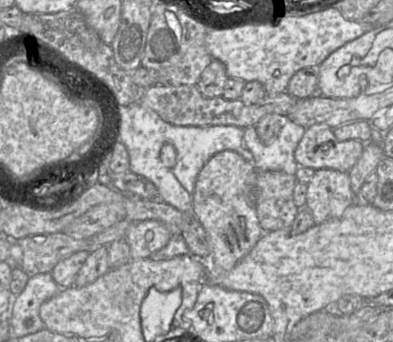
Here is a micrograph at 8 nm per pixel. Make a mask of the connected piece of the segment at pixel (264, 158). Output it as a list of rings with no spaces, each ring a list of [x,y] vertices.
[[[286,118],[277,138],[271,144],[264,144],[259,139],[255,126],[245,128],[244,144],[253,155],[255,169],[258,172],[282,171],[295,175],[299,165],[294,152],[305,130]]]

